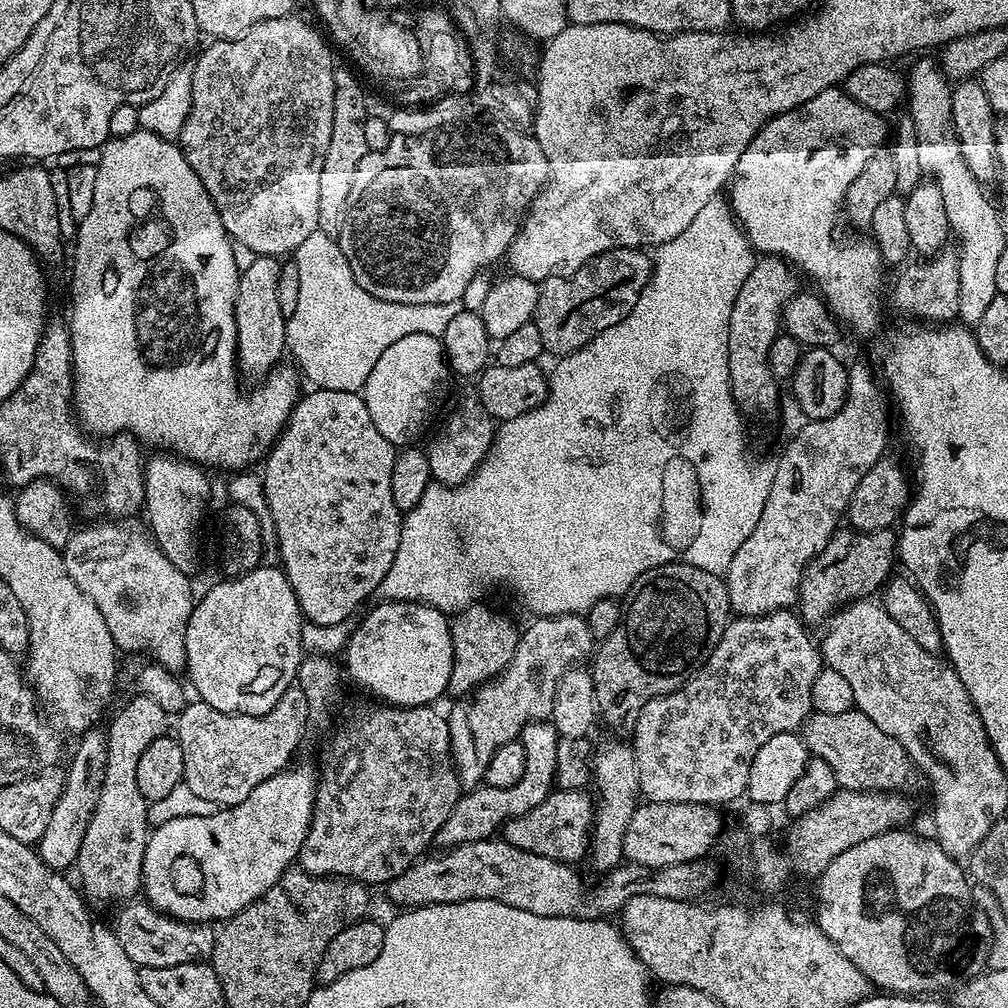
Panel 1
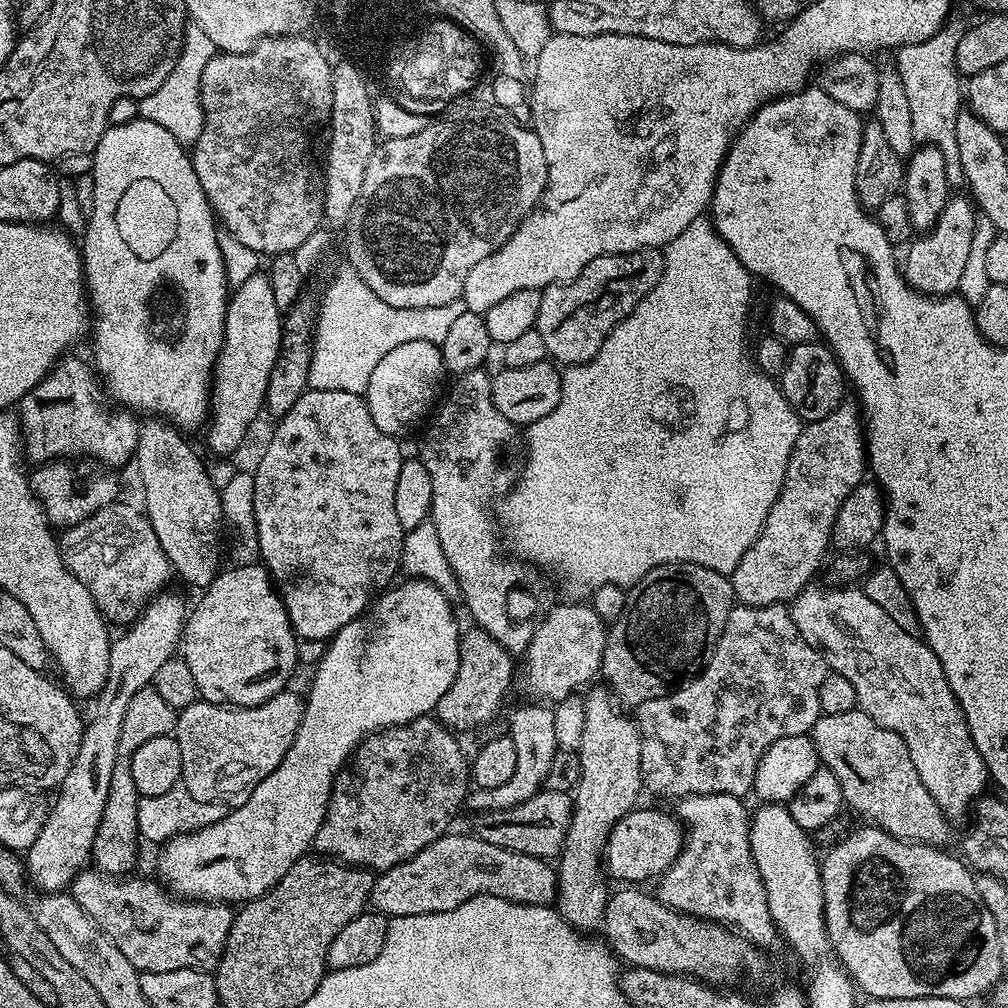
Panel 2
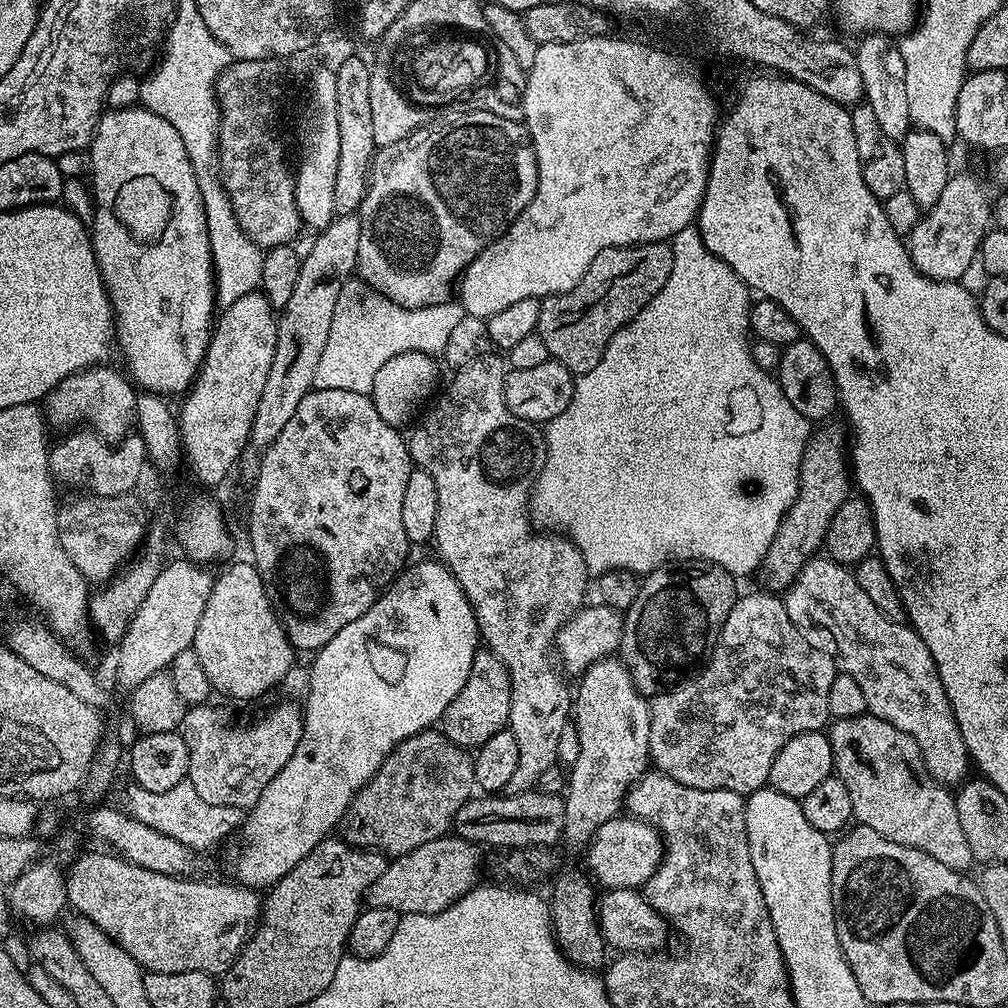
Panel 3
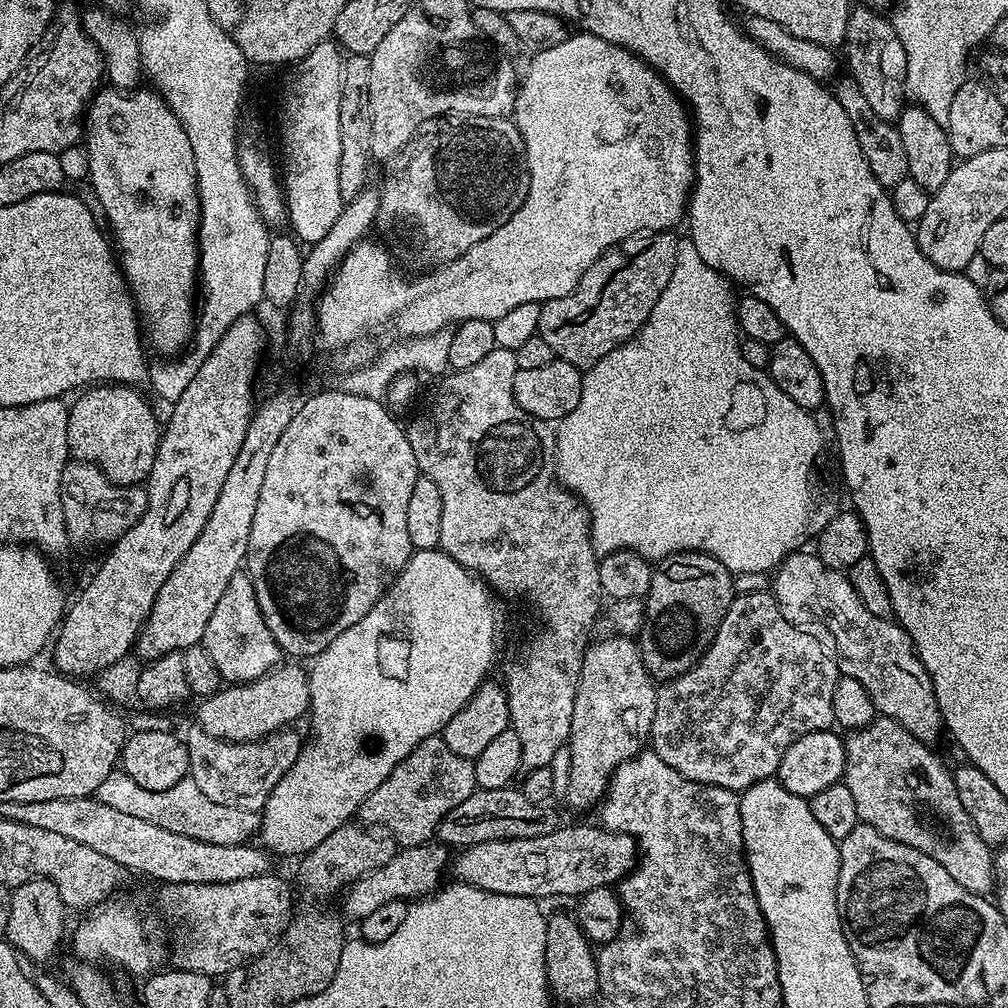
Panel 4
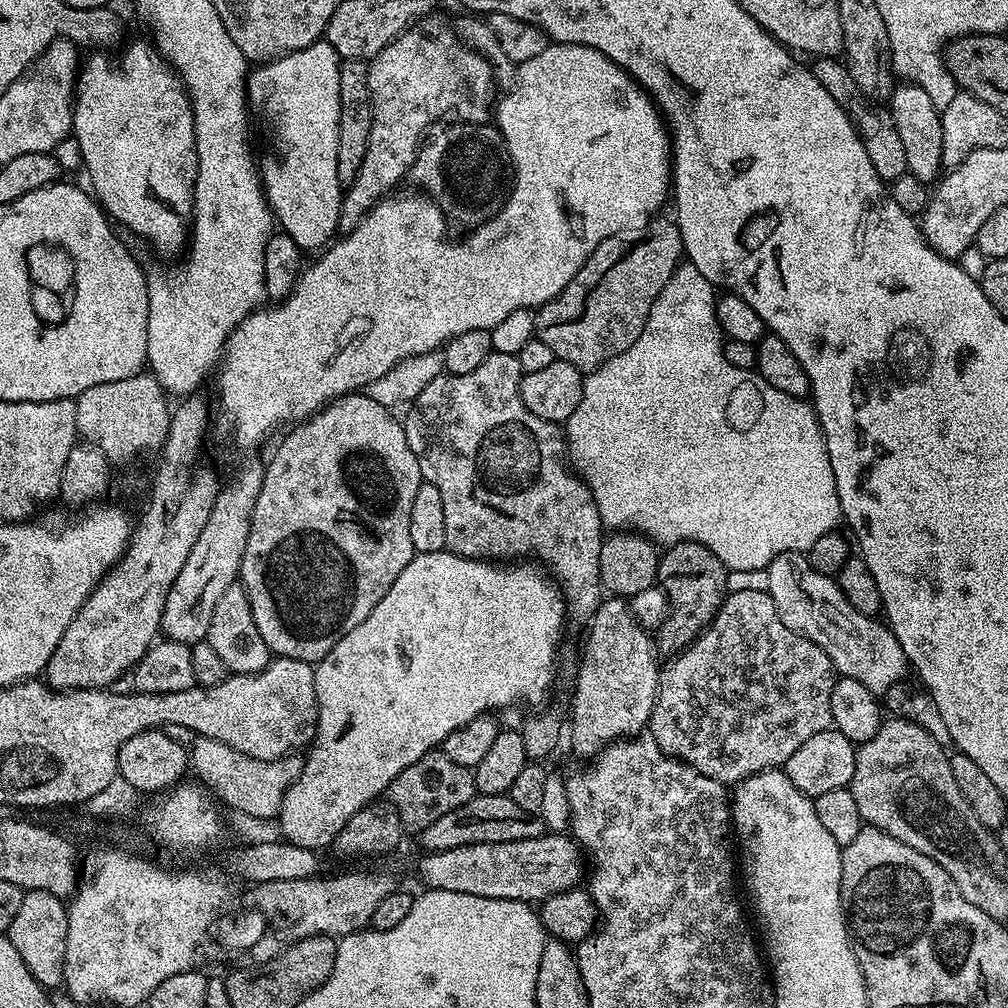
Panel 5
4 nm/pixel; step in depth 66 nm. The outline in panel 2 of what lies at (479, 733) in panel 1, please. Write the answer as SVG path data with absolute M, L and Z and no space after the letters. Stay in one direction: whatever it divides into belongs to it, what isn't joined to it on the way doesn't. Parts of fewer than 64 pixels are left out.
M568 602L551 609L544 619L536 625L536 633L530 642L527 652L523 653L524 684L533 692L535 699L540 702L559 702L567 696L573 695L583 684L591 685L592 679L600 676L602 658L608 641L608 628L598 614L594 614L591 603Z

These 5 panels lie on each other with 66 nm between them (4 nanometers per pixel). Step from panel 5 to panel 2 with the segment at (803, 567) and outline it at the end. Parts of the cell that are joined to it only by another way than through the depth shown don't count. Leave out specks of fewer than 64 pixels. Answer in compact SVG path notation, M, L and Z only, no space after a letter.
M813 582L791 601L790 611L802 638L806 638L812 648L824 655L831 671L842 674L842 678L848 679L854 686L859 711L874 718L878 726L886 726L886 730L894 730L894 734L904 739L910 758L914 758L914 770L918 770L918 778L922 778L922 786L930 790L930 796L938 802L949 821L956 822L967 812L969 815L976 801L985 795L987 788L984 787L989 787L988 767L986 762L982 762L982 754L978 754L970 738L958 698L954 698L954 690L950 690L950 682L946 682L942 662L938 662L934 650L930 650L920 636L906 634L906 630L902 630L902 626L898 626L898 622L894 622L882 606L866 598L860 586L823 588L819 582Z

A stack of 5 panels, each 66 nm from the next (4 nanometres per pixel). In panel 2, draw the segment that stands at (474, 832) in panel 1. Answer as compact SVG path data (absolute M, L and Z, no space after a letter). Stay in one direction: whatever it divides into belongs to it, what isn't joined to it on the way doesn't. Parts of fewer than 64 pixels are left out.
M531 702L516 708L506 728L507 735L512 737L514 747L518 750L518 763L510 782L493 788L476 788L469 791L467 807L473 808L473 813L501 812L507 808L526 802L526 798L534 798L544 788L546 774L550 774L550 762L554 762L554 754L558 750L554 734L554 711L547 703Z

